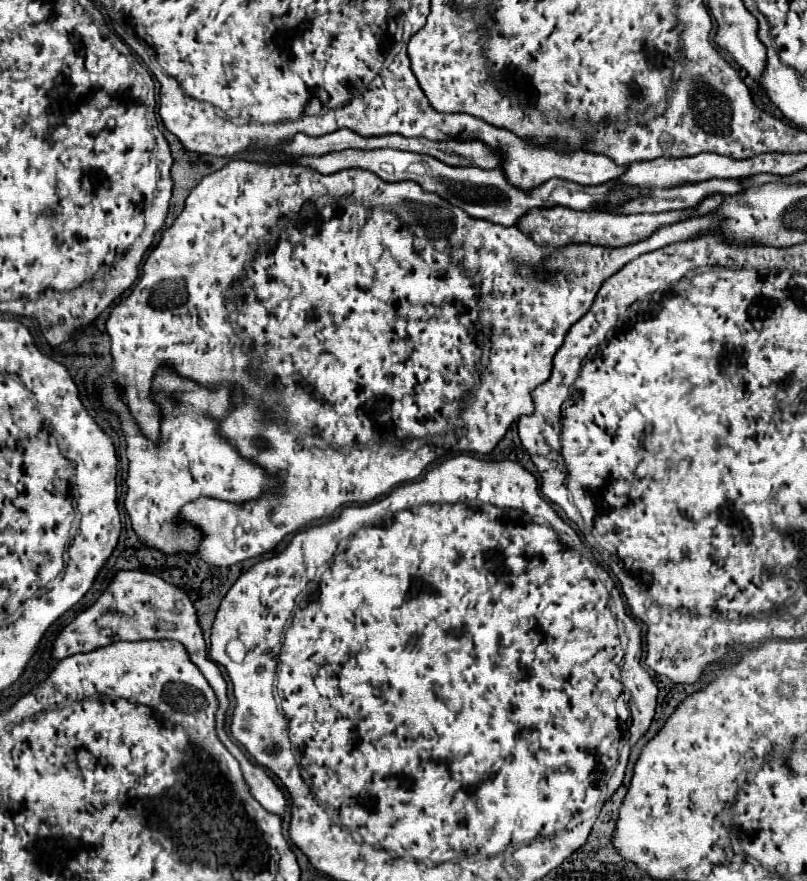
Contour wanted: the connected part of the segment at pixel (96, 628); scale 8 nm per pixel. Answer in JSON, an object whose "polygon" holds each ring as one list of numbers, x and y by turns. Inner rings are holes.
{"polygon":[[134,570,118,572,114,576,112,584,106,588,106,592,96,600,96,604,90,606,88,610,84,610,80,614,80,618,74,620,74,624,68,624,58,634,58,638,54,642,52,658,62,660,62,658,68,658,68,656,78,654,78,652,90,652,90,650,102,648,106,644,112,644,114,640,136,642,136,640,152,640,152,638,168,638,168,640,178,640,180,644,184,644,190,660,200,668,200,672,204,674,204,678,208,680,208,684,212,686,216,698,218,698,216,734,218,734,220,742,240,762,244,780,250,786,250,794,260,802,260,806,268,812,282,814,284,808,286,808,286,798,284,798,282,790,276,786,276,782,266,774,266,770,262,766,256,768,256,764,252,764,248,760,248,756,238,748,238,744,228,736,228,732,224,728,224,716,226,716,228,704,230,704,228,696,226,696,226,680,222,678,218,666,208,658,206,644,204,644,204,638,202,638,202,630,200,630,198,620,196,620,196,610,194,610,190,598,180,588,164,582,162,578,158,578,154,574,134,572]]}

